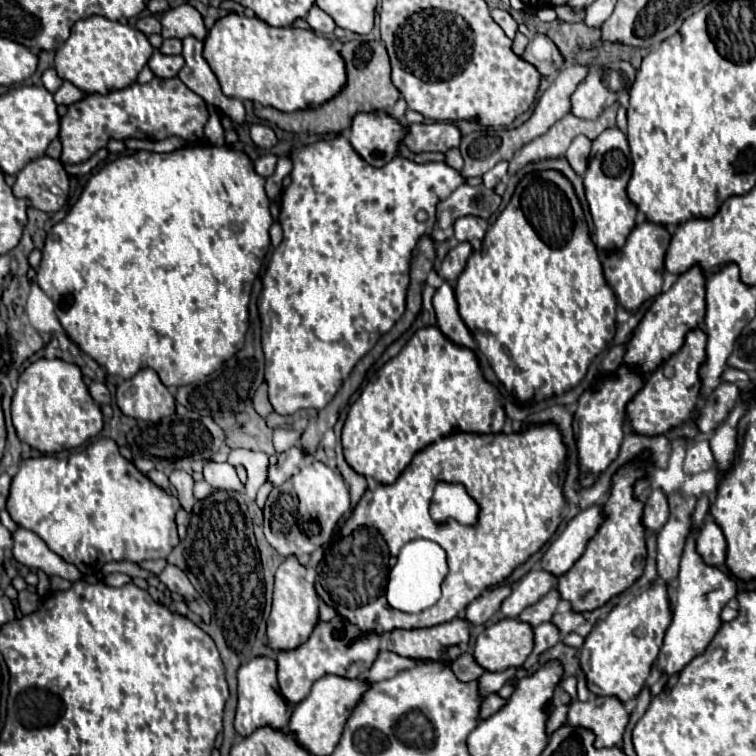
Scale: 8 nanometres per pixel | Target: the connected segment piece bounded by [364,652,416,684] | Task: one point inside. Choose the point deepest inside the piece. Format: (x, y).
(387, 664)

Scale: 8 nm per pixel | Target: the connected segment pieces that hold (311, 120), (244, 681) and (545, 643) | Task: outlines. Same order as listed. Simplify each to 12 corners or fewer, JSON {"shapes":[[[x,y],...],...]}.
{"shapes":[[[344,42],[346,84],[328,102],[256,116],[288,132],[340,134],[400,98],[382,42]],[[250,658],[238,670],[234,728],[284,730],[290,704],[280,696],[276,662]],[[552,622],[534,628],[532,658],[524,668],[532,668],[538,656],[560,640]]]}

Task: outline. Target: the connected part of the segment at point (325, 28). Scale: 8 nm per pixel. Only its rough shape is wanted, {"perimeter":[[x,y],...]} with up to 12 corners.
{"perimeter":[[312,6],[306,22],[318,34],[336,28],[332,16]]}

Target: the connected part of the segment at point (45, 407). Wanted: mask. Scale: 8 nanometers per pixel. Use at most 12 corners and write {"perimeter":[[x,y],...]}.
{"perimeter":[[42,358],[12,398],[18,438],[44,454],[100,434],[80,368]]}

